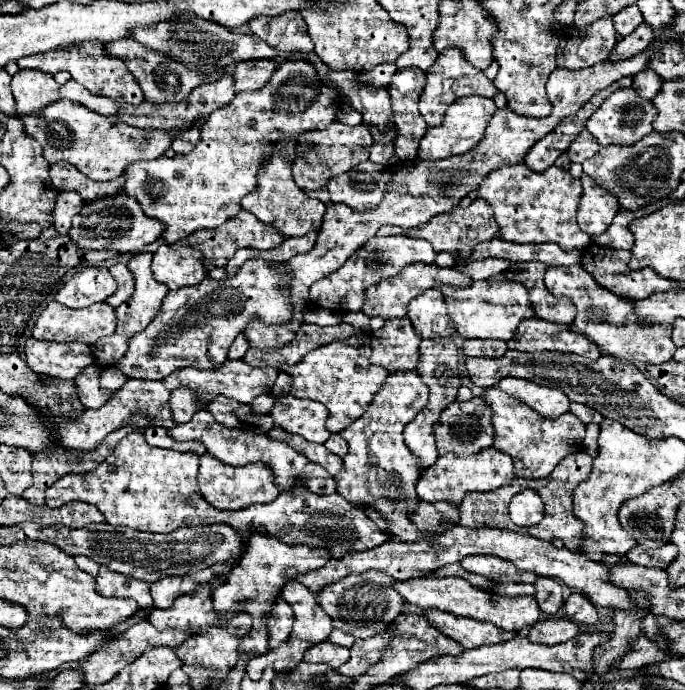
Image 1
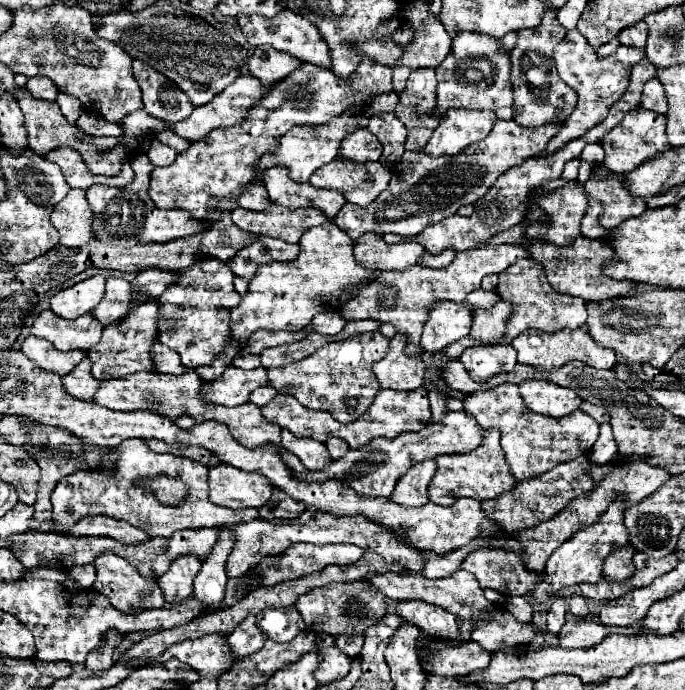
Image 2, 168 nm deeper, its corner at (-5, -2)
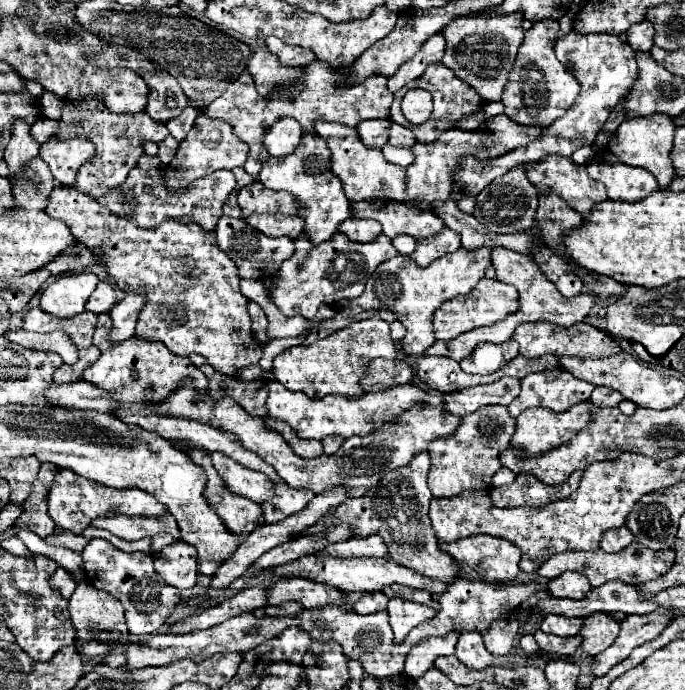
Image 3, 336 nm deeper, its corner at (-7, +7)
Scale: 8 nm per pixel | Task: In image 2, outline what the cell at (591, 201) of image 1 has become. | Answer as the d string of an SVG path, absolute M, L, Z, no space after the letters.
M596 165L592 167L592 175L588 177L588 181L584 183L586 193L596 197L604 207L600 223L606 229L614 229L624 219L638 217L642 211L646 211L646 201L632 197L624 181L626 179L622 179L620 175L610 175L606 167Z

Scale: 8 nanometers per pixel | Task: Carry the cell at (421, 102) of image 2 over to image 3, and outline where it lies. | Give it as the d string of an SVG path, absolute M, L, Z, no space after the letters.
M442 62L430 64L420 78L416 78L416 80L412 80L408 84L408 88L424 88L434 98L434 112L432 112L432 116L430 116L430 120L426 124L414 126L410 122L398 122L402 126L412 128L414 134L416 134L416 138L418 138L418 142L430 142L430 140L434 140L434 138L430 138L430 132L450 130L450 128L454 128L454 122L458 122L458 114L470 114L470 110L478 110L478 106L482 106L482 100L478 98L478 94L474 94L474 90L470 86L466 86L466 82L462 82L460 78L456 78L454 72L450 68L446 68Z

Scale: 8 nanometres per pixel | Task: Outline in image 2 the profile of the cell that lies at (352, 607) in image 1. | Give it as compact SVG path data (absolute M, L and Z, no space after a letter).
M330 583L328 587L318 587L304 593L294 607L300 611L306 629L314 633L340 635L348 627L356 629L356 633L364 633L372 623L376 623L386 613L386 597L380 591L374 591L368 583Z

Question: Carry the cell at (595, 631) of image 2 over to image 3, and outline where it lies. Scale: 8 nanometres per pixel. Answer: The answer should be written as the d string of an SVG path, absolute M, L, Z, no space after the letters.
M590 614L584 618L584 624L578 632L578 636L582 638L582 648L586 654L596 656L602 650L606 650L614 638L618 636L620 624L610 616L610 614Z

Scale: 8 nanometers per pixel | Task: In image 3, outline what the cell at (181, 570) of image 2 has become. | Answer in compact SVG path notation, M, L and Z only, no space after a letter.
M174 542L162 548L154 556L154 570L164 578L168 586L178 590L192 588L196 584L196 550L188 542Z

